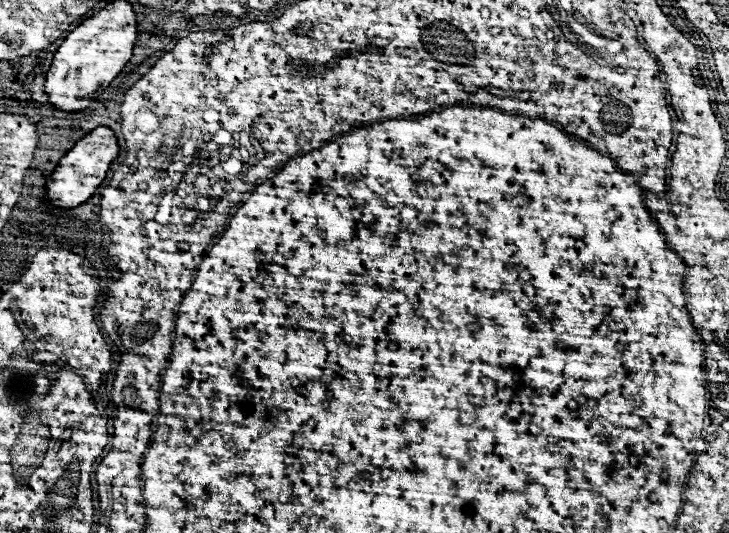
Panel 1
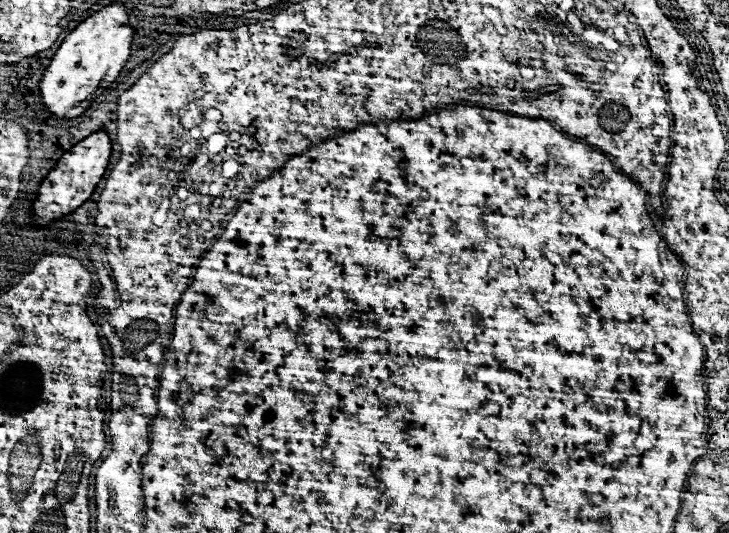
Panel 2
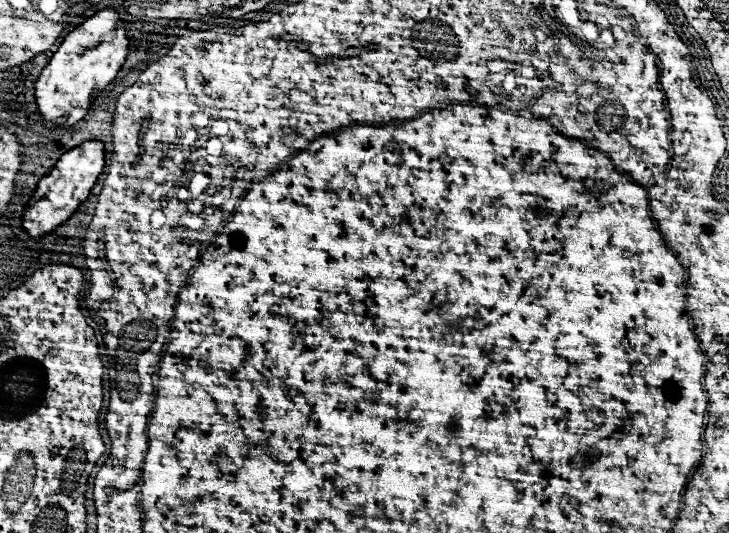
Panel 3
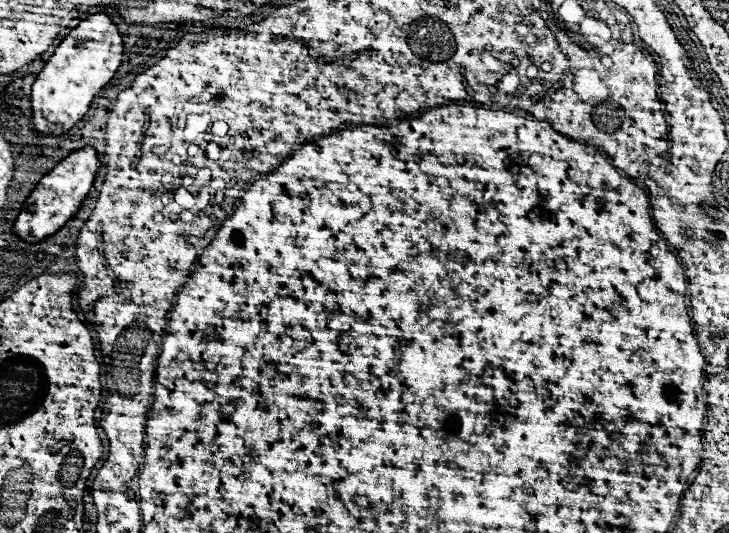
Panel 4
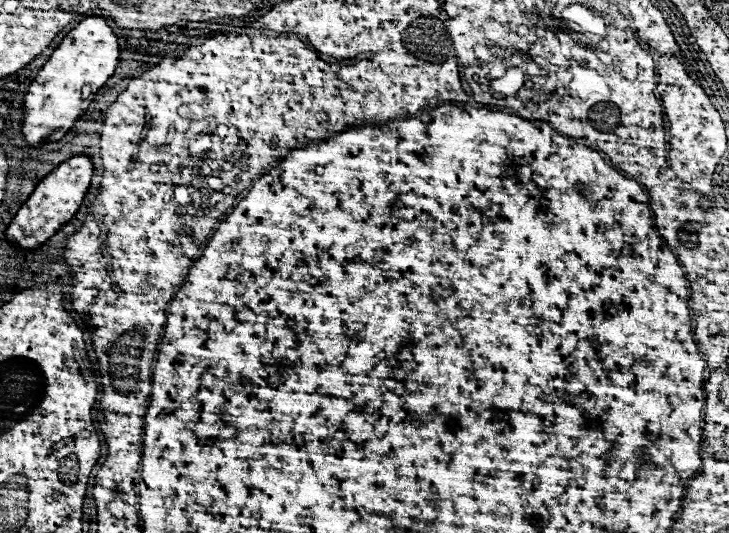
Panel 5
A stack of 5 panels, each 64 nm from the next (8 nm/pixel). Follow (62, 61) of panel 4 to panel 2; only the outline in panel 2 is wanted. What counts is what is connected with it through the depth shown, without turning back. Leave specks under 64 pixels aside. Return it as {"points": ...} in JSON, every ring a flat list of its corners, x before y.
{"points":[[122,4,104,6,100,12,92,14,80,22,56,50,50,66,40,80,40,98,54,118,78,118,90,104,96,90,108,88,124,68,130,56,132,28,128,26,128,14]]}

